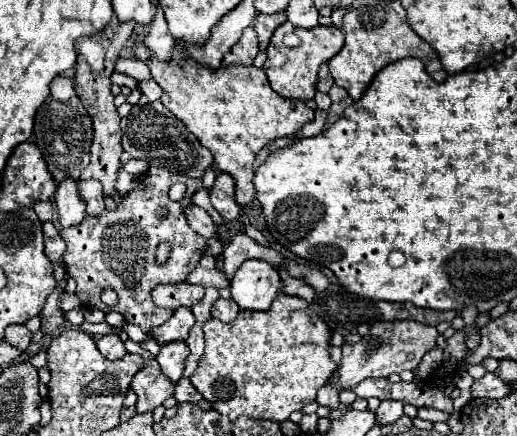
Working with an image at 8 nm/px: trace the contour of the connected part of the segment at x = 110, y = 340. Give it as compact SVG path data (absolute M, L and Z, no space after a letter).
M108 334L108 336L102 336L98 338L96 342L100 354L108 360L120 360L124 354L126 354L126 348L124 348L124 342L120 340L118 334Z

